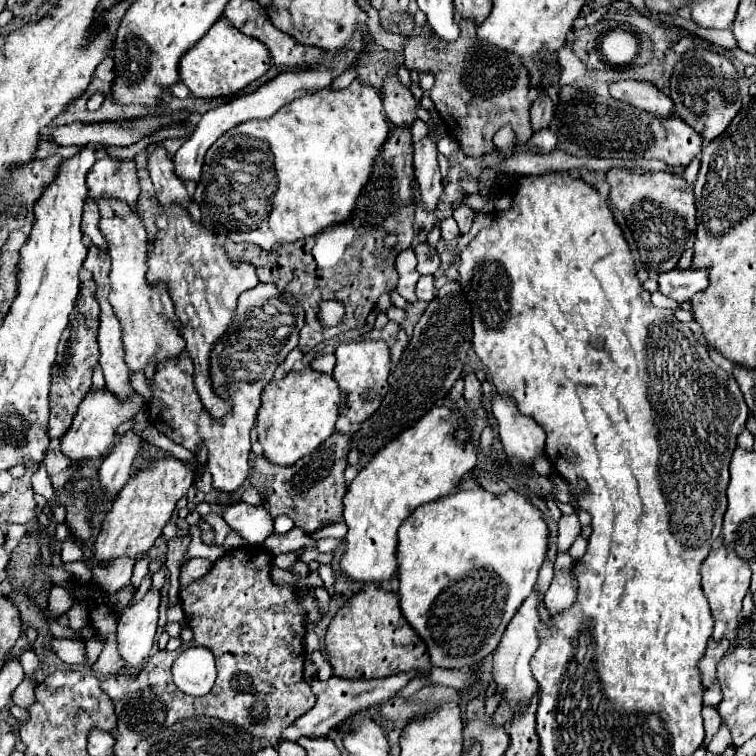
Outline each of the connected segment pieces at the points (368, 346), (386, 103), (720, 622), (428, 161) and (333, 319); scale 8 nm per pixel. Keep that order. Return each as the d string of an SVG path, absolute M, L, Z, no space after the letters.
M357 341L339 345L335 351L337 363L333 369L333 379L341 389L341 415L345 415L351 423L363 423L369 419L381 405L389 385L387 377L391 373L391 355L385 341Z
M389 73L383 79L383 85L379 89L383 97L383 107L387 113L387 119L395 125L411 125L415 119L415 99L409 93L409 89L399 81L397 73Z
M721 545L717 549L711 549L709 555L705 557L701 565L701 583L715 621L715 631L713 631L715 641L721 641L725 635L737 631L741 601L749 589L749 581L751 581L751 569L747 561L735 553L733 545Z
M431 137L413 143L413 159L423 209L431 211L435 209L441 197L441 171L437 163L437 145L431 141Z
M328 300L320 303L319 320L325 326L335 326L343 317L341 302Z

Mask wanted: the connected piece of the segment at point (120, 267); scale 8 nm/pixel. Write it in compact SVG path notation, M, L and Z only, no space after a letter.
M99 197L99 229L107 239L111 255L111 307L123 329L125 361L133 371L145 371L149 363L161 363L165 359L175 359L183 349L183 337L177 329L177 317L171 297L163 285L149 285L145 277L149 239L141 221L141 213L119 199Z

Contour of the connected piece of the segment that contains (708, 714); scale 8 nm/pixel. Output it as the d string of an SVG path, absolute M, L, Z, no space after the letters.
M703 705L701 715L703 715L703 725L705 725L705 741L703 741L703 743L709 745L711 737L717 733L717 729L719 729L719 725L721 725L721 721L719 721L719 713L717 713L715 707L711 707L711 705Z

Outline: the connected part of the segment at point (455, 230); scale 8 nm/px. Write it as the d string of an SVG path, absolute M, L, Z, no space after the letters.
M450 216L444 219L440 225L441 236L444 240L450 241L459 236L459 227L455 219Z

